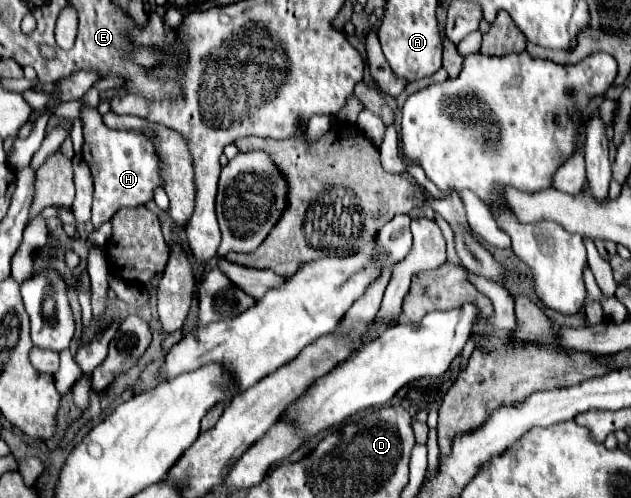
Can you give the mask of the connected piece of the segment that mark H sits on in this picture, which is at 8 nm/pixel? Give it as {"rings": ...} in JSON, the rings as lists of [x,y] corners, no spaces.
{"rings":[[[88,104],[80,110],[80,122],[84,132],[82,156],[94,176],[92,226],[98,230],[104,222],[110,222],[120,208],[144,206],[154,198],[154,190],[164,184],[162,164],[150,134],[138,130],[110,130],[104,126],[100,112]]]}

